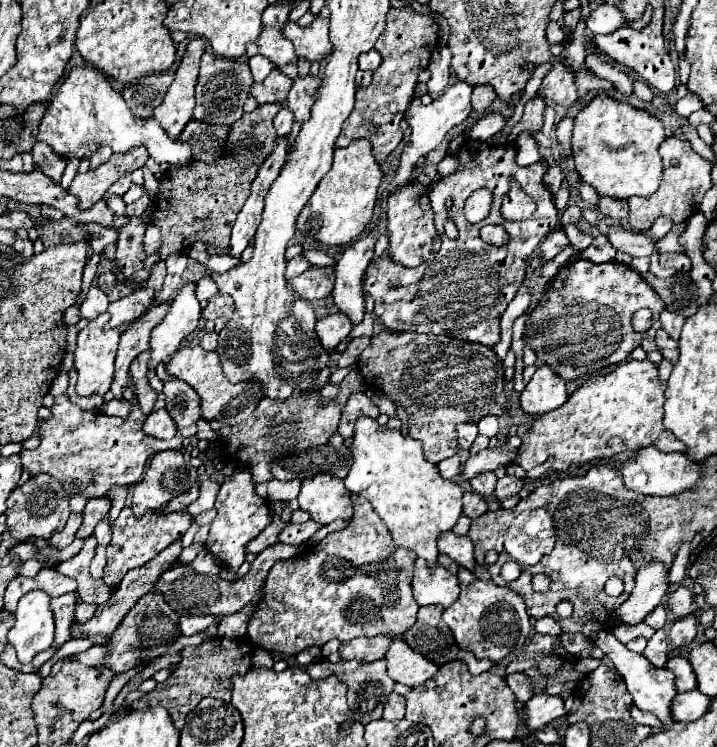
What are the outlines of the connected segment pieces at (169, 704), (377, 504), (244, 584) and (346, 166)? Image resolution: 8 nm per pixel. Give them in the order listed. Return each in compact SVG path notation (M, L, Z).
M213 638L199 646L187 646L183 650L183 660L177 666L177 670L163 682L157 684L157 688L149 694L143 694L139 700L135 700L129 708L131 710L147 710L151 702L157 702L165 706L173 718L175 728L185 726L185 716L199 704L203 698L219 698L223 702L231 700L231 678L235 674L245 674L251 668L251 656L253 648L245 640L225 640L225 638Z
M361 416L355 424L355 436L351 438L353 448L353 466L345 478L345 486L349 492L355 492L359 496L365 496L377 516L385 522L389 528L393 542L397 546L405 546L417 552L419 558L425 558L429 568L437 566L437 536L441 532L453 530L457 524L461 512L463 512L463 490L455 480L443 480L437 472L437 466L427 462L423 456L423 448L419 440L413 440L411 436L403 436L401 430L391 430L387 426L379 426L377 420Z
M275 544L265 548L261 554L257 554L255 562L251 564L251 570L237 582L229 582L223 580L219 576L207 576L207 574L199 574L195 572L191 566L187 564L177 564L171 570L167 570L161 580L157 582L155 590L163 592L165 602L179 614L211 614L211 616L227 616L227 614L235 614L239 610L243 610L247 604L259 604L263 598L263 584L267 580L269 568L273 568L275 562L281 560L289 560L293 556L299 554L299 550L303 548L303 544L299 546L291 546L291 544Z
M355 140L345 148L335 148L333 168L323 176L307 206L301 210L297 218L297 230L327 246L351 244L373 218L381 178L383 170L371 154L369 140Z

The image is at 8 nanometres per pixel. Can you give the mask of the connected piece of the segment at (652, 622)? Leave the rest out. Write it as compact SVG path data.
M663 605L657 606L651 614L647 615L643 621L646 625L655 630L661 629L667 620L667 611Z

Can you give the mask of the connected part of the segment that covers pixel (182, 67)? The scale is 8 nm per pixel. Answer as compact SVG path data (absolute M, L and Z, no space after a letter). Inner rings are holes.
M193 38L187 46L187 52L175 72L175 80L169 86L165 100L159 108L153 110L153 118L161 122L169 138L177 138L181 128L191 120L195 108L195 82L199 76L201 54L205 52L205 40Z

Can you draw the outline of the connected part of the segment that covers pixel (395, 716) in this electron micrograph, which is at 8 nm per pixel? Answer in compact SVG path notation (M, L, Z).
M393 692L385 704L385 712L383 718L385 720L403 720L405 716L405 698L397 692Z

